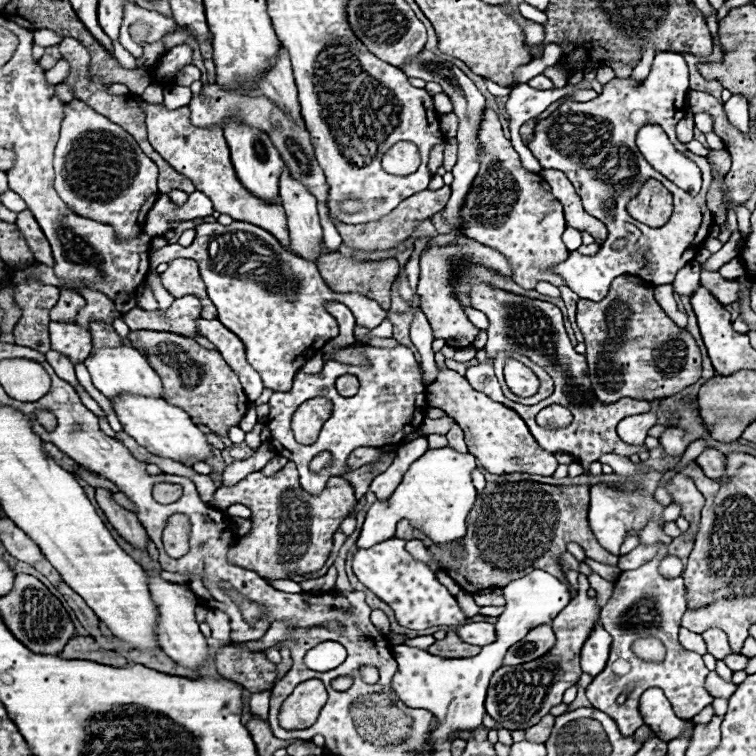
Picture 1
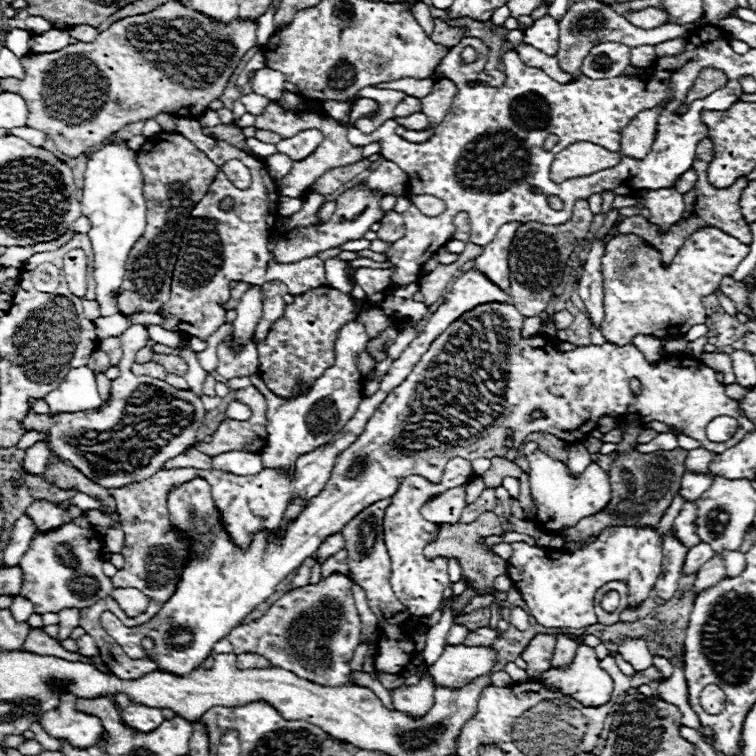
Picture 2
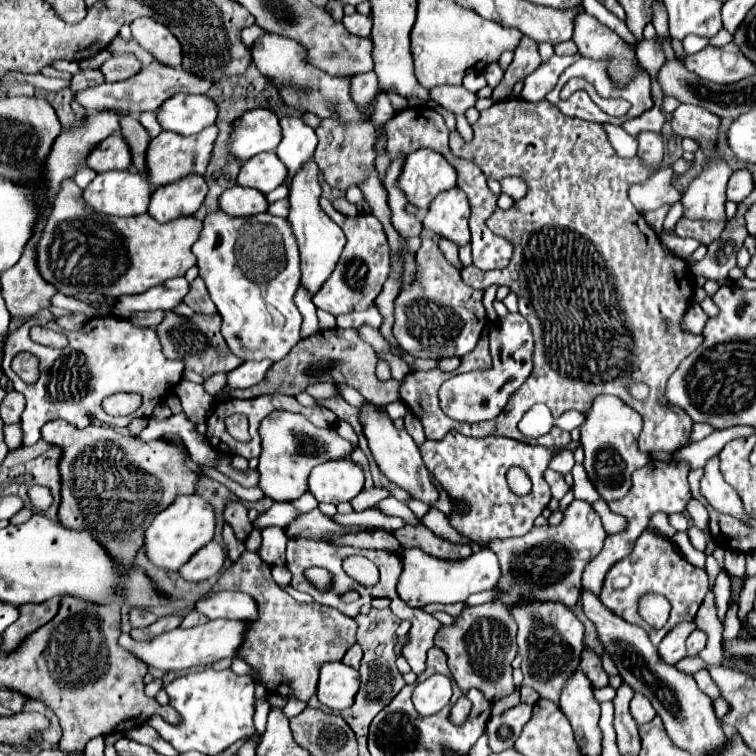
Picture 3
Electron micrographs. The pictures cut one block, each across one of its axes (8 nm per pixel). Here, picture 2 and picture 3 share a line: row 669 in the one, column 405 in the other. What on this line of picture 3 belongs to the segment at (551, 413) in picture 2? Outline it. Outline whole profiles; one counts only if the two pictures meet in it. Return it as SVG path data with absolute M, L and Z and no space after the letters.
M420 148L404 158L398 188L402 188L408 202L416 208L426 210L440 192L454 186L456 172L438 152Z

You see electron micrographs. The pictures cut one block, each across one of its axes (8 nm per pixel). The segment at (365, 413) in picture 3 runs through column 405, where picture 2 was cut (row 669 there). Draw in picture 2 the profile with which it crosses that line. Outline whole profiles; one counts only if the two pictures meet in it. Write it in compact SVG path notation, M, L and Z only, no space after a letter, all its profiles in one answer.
M448 646L430 668L436 686L462 688L478 676L484 676L496 662L496 652L484 646Z

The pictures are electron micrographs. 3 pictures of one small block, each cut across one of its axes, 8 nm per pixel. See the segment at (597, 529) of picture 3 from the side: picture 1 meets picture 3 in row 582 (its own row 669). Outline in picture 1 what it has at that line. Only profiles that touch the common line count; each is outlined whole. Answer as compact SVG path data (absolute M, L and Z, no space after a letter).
M584 574L578 576L580 590L574 600L556 616L552 622L554 634L556 634L556 646L542 658L520 664L516 668L502 666L492 674L488 696L486 696L486 712L506 730L526 730L532 728L532 724L538 724L540 718L544 718L550 708L558 706L562 702L562 694L566 688L574 686L580 680L580 648L588 634L592 632L596 620L598 620L598 604L596 598L588 598L586 592L590 588L588 578Z

